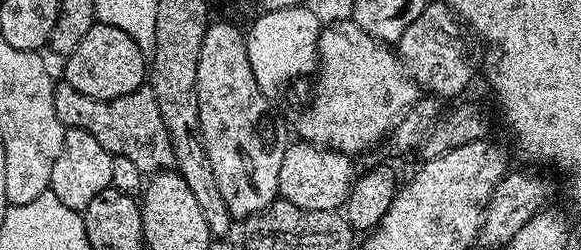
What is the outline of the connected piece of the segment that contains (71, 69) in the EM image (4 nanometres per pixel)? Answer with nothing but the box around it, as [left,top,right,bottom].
[64,23,148,99]

